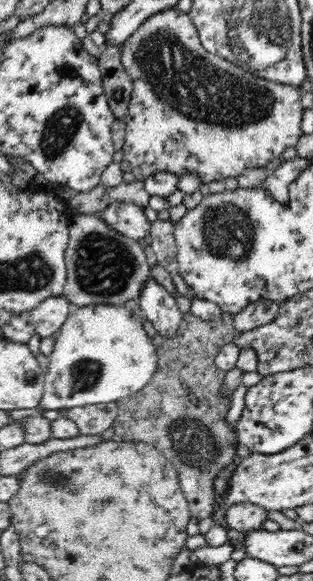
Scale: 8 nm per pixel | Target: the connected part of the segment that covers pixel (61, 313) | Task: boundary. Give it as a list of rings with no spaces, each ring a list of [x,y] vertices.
[[[64,296],[49,297],[29,311],[35,331],[41,338],[56,335],[73,307]]]

